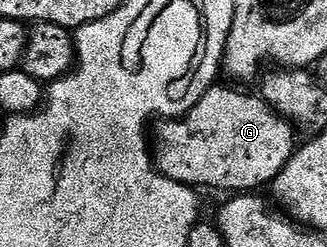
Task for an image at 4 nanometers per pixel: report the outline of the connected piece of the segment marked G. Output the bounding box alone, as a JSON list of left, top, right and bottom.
[149,85,297,193]

